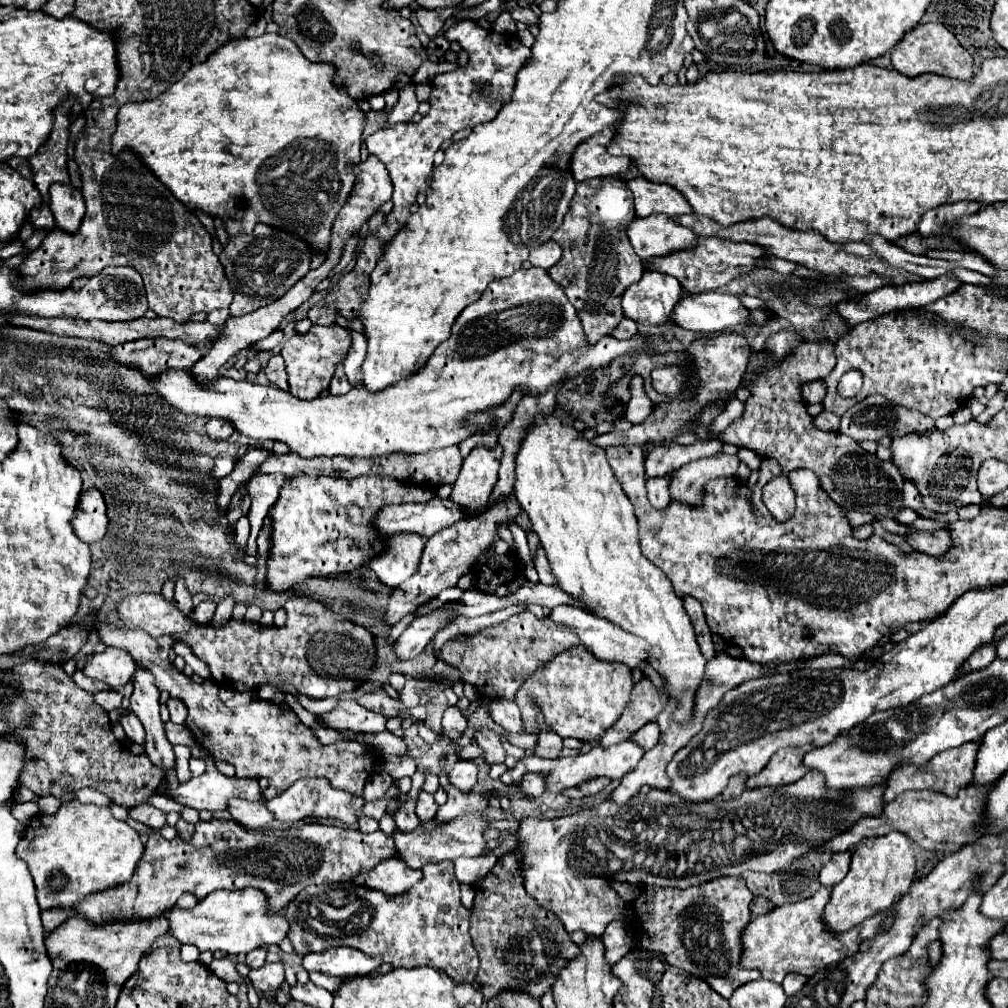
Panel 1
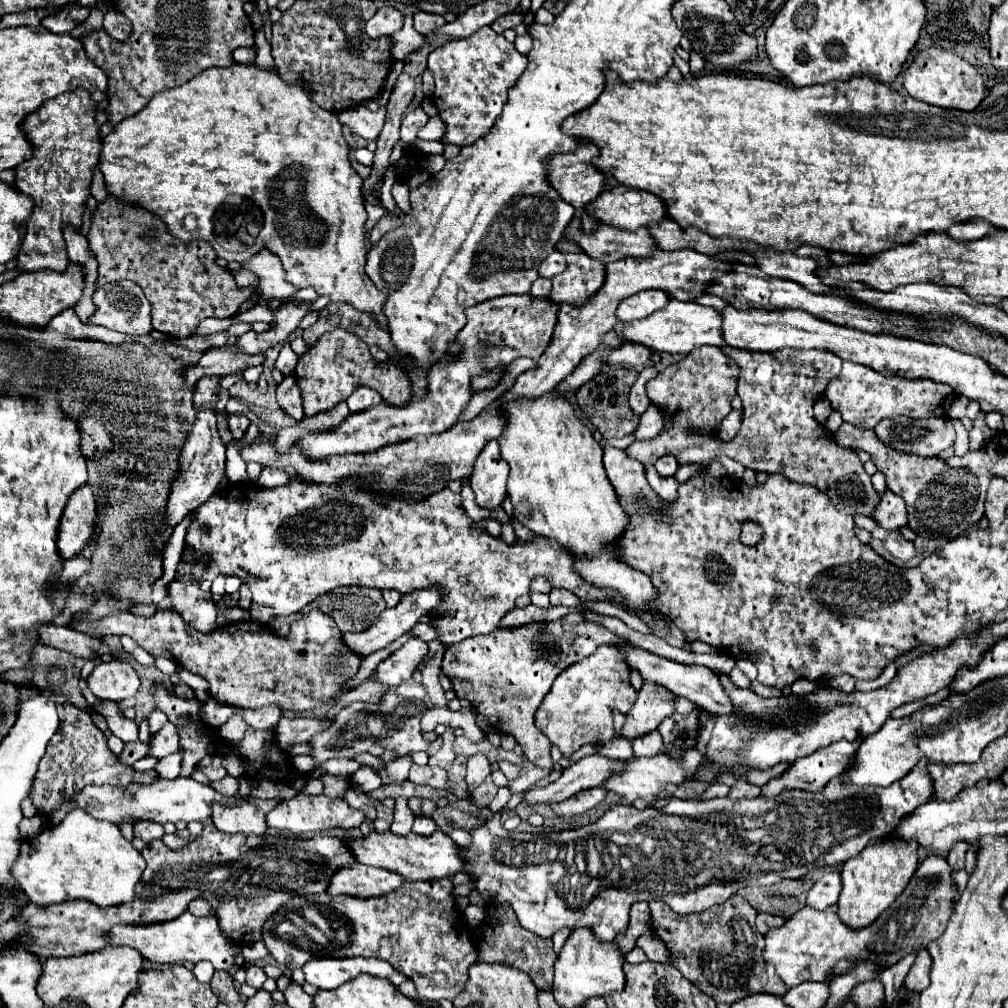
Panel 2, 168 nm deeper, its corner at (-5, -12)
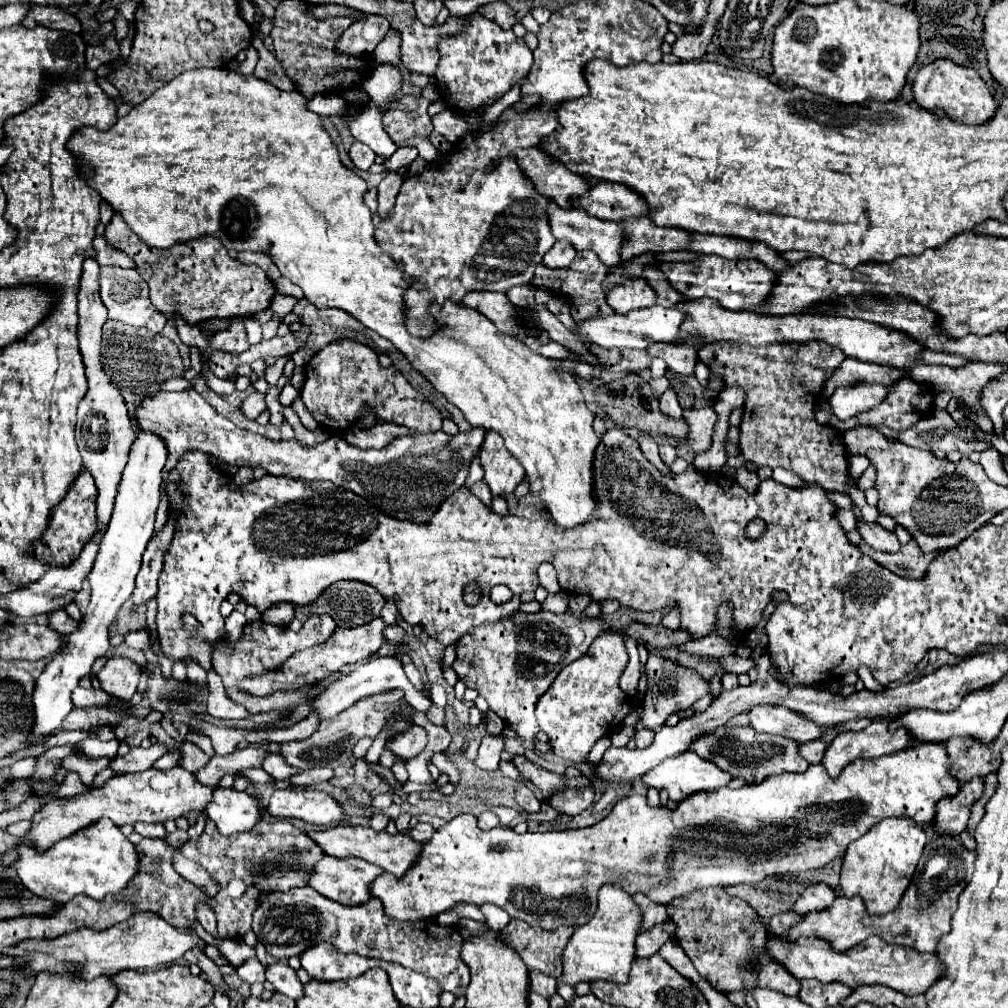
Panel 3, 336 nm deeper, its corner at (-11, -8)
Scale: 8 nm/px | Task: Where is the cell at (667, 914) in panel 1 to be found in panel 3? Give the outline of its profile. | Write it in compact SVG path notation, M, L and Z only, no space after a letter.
M709 889L705 893L693 893L685 899L677 899L667 905L667 915L675 923L675 941L683 947L695 969L703 979L711 983L713 989L721 993L731 993L753 987L767 987L773 991L781 991L785 995L797 995L799 993L799 979L793 979L793 975L781 965L773 963L767 955L767 923L765 919L743 899L731 897L725 889Z

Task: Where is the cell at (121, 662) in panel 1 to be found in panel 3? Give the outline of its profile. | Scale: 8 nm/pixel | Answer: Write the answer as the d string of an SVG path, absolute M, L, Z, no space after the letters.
M109 657L103 669L97 673L97 681L103 691L129 701L139 685L141 667L127 657Z

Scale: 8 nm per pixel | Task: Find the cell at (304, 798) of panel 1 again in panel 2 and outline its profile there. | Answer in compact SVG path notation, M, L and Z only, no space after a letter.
M297 793L293 799L289 801L281 801L273 811L267 813L267 825L281 829L281 831L291 831L291 833L319 833L323 829L333 829L333 827L341 827L341 829L351 829L351 827L359 827L361 821L365 819L361 809L351 809L343 799L329 799L325 795L319 797L311 797L305 793Z

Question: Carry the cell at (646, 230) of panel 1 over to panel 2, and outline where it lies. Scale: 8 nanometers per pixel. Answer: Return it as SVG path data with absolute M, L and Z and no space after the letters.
M577 215L565 227L563 239L573 241L591 259L597 259L603 263L611 263L627 255L647 257L651 255L651 251L657 249L655 241L651 241L651 235L647 233L645 227L627 231L627 229L615 229L609 225L599 225L591 233L585 233L581 227L581 219Z

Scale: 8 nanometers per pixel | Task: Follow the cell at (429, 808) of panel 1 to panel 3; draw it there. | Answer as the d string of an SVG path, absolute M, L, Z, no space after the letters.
M425 821L417 823L417 825L411 829L411 837L413 837L415 841L419 841L419 843L429 841L429 837L433 837L433 833L435 833L435 827L433 827L431 823L425 823Z

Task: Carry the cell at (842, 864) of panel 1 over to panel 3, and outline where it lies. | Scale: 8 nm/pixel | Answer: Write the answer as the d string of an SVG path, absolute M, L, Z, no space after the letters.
M815 883L815 885L809 885L801 897L797 899L793 911L805 915L805 913L811 913L811 911L823 911L827 909L833 901L837 899L837 893L835 889L831 889L827 883Z

